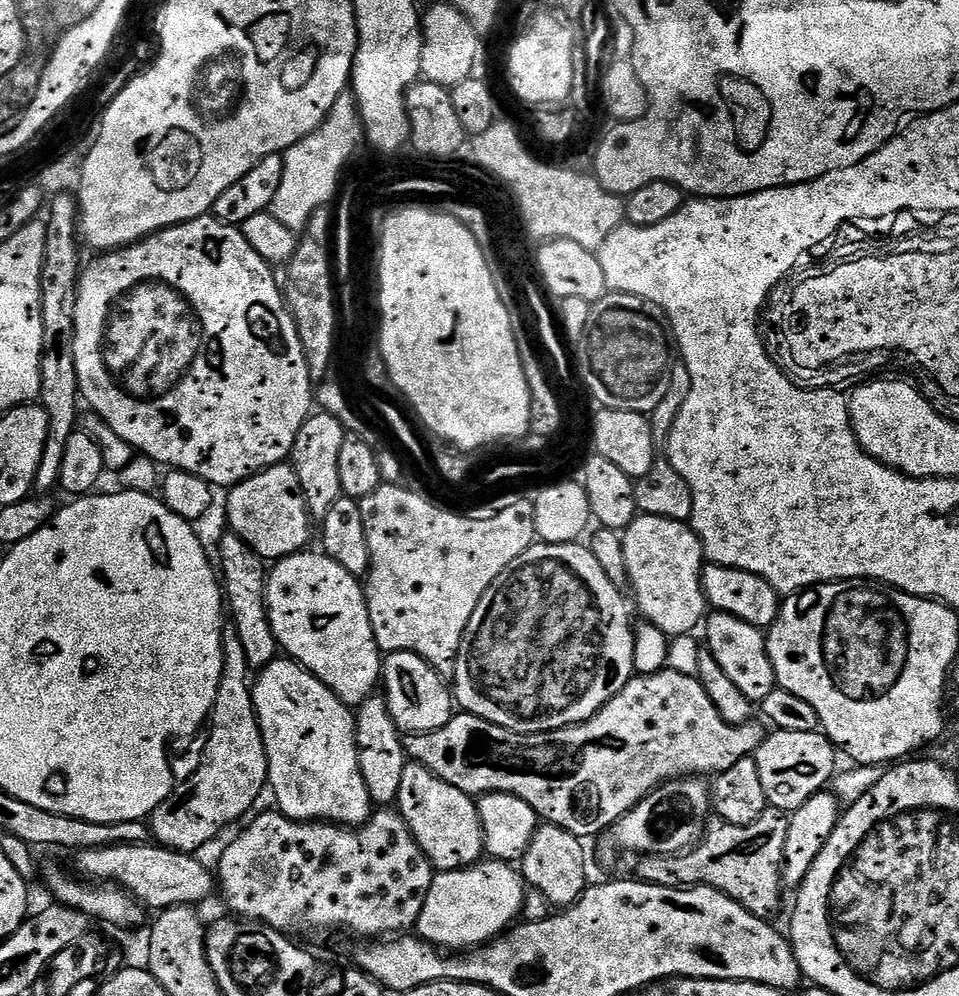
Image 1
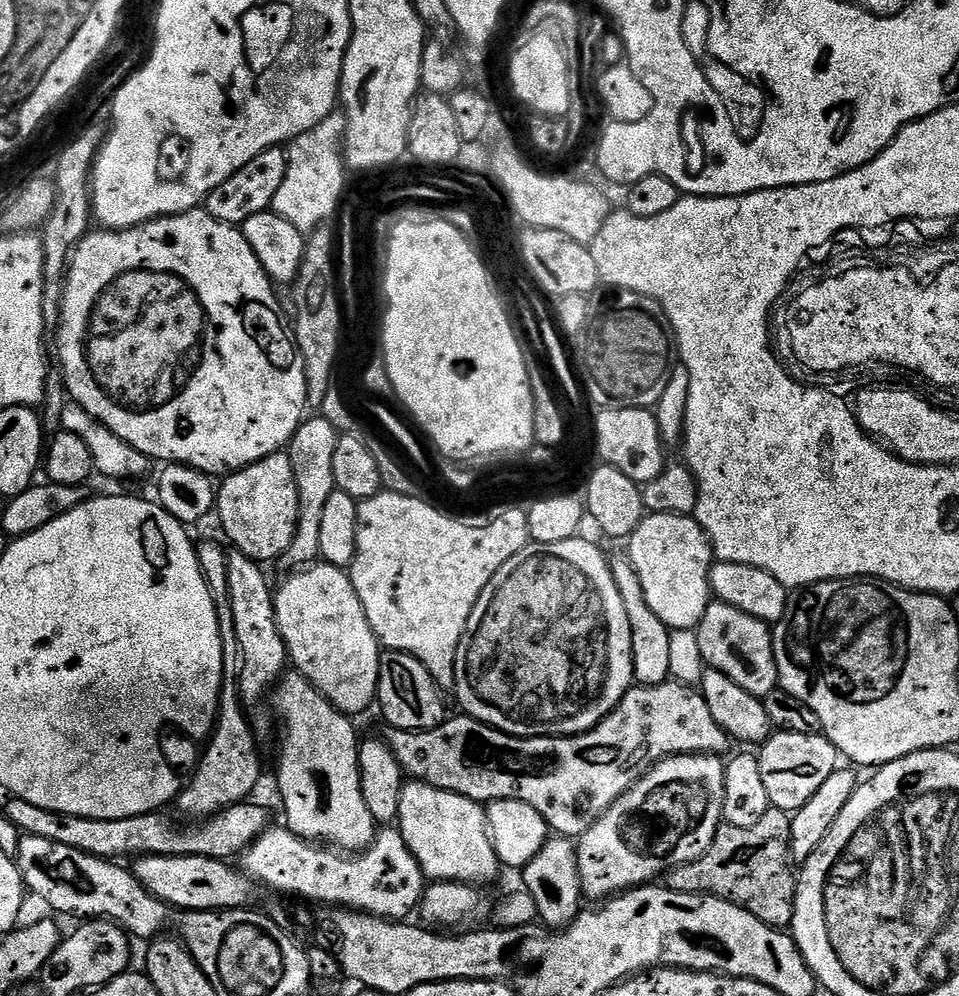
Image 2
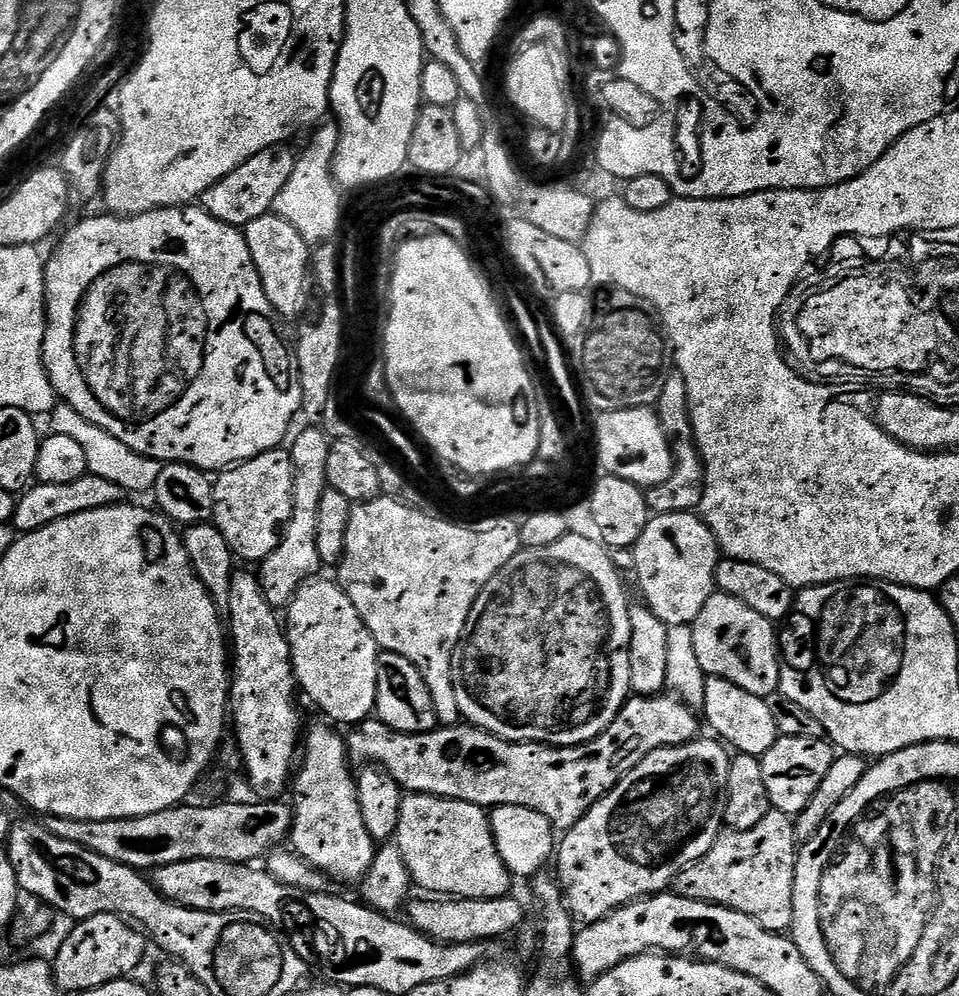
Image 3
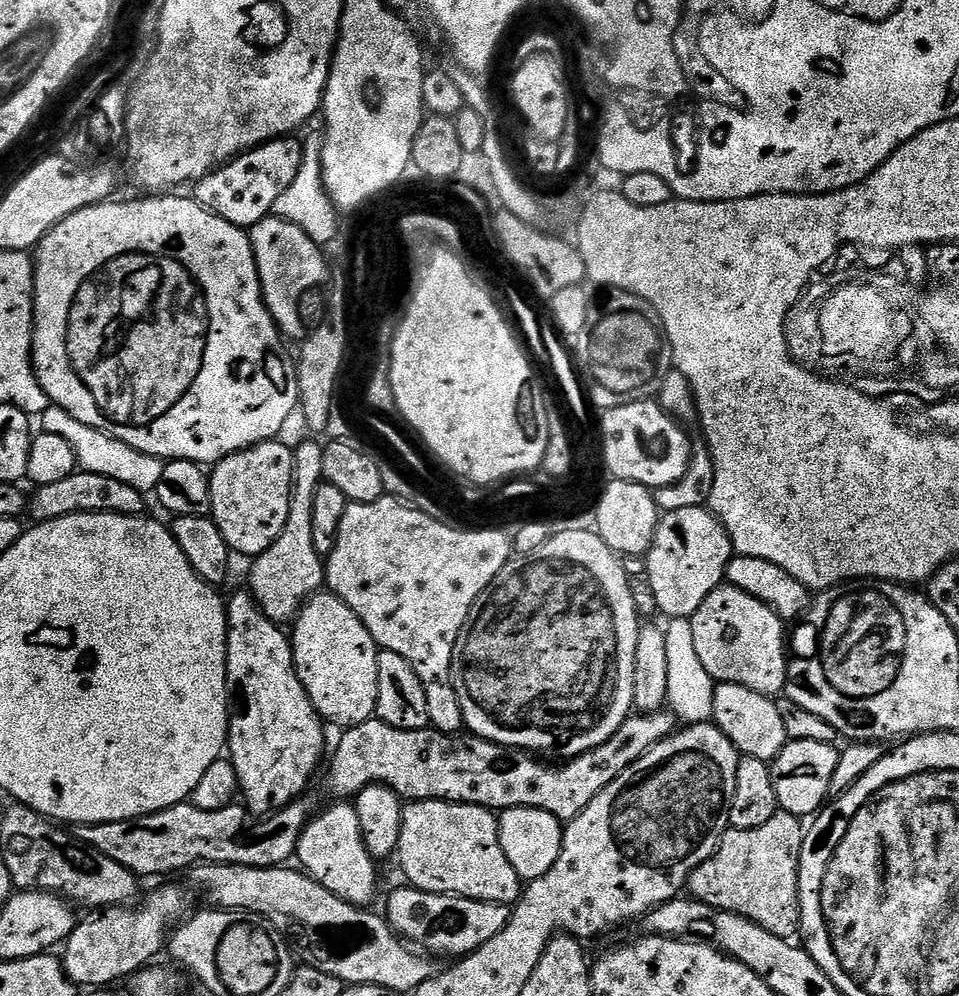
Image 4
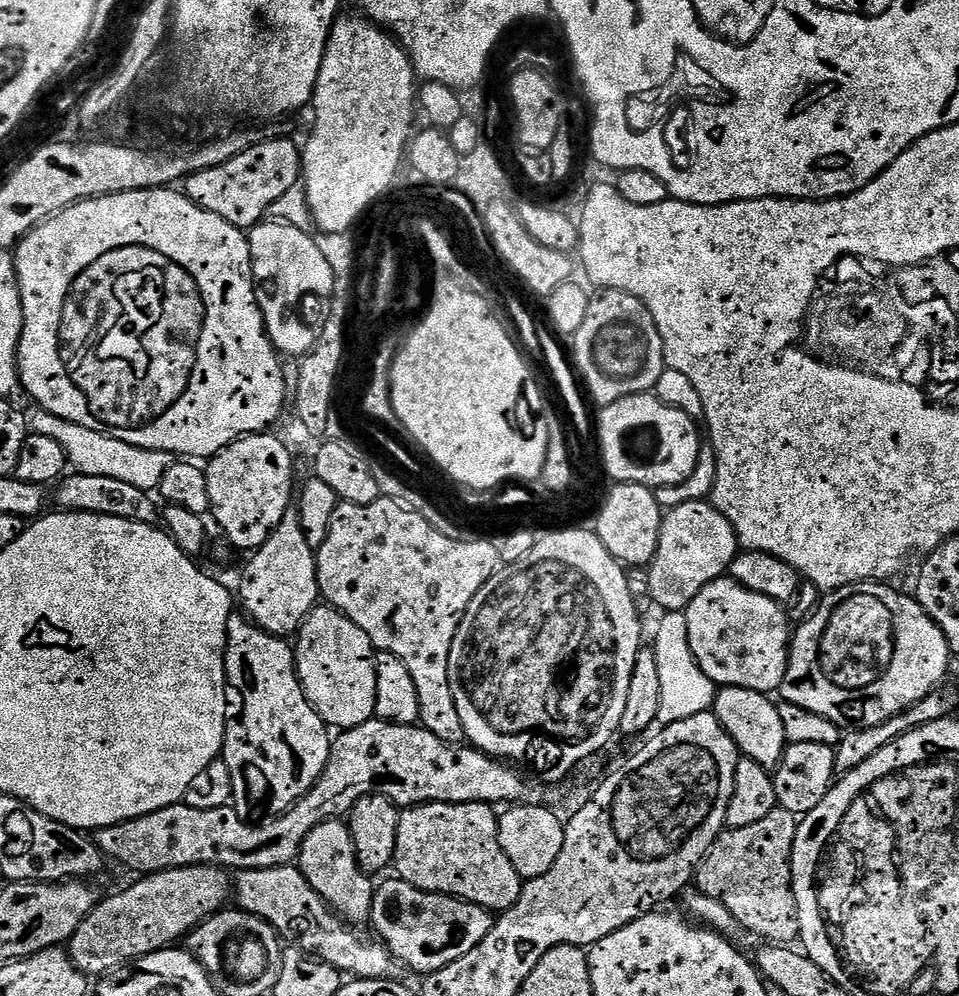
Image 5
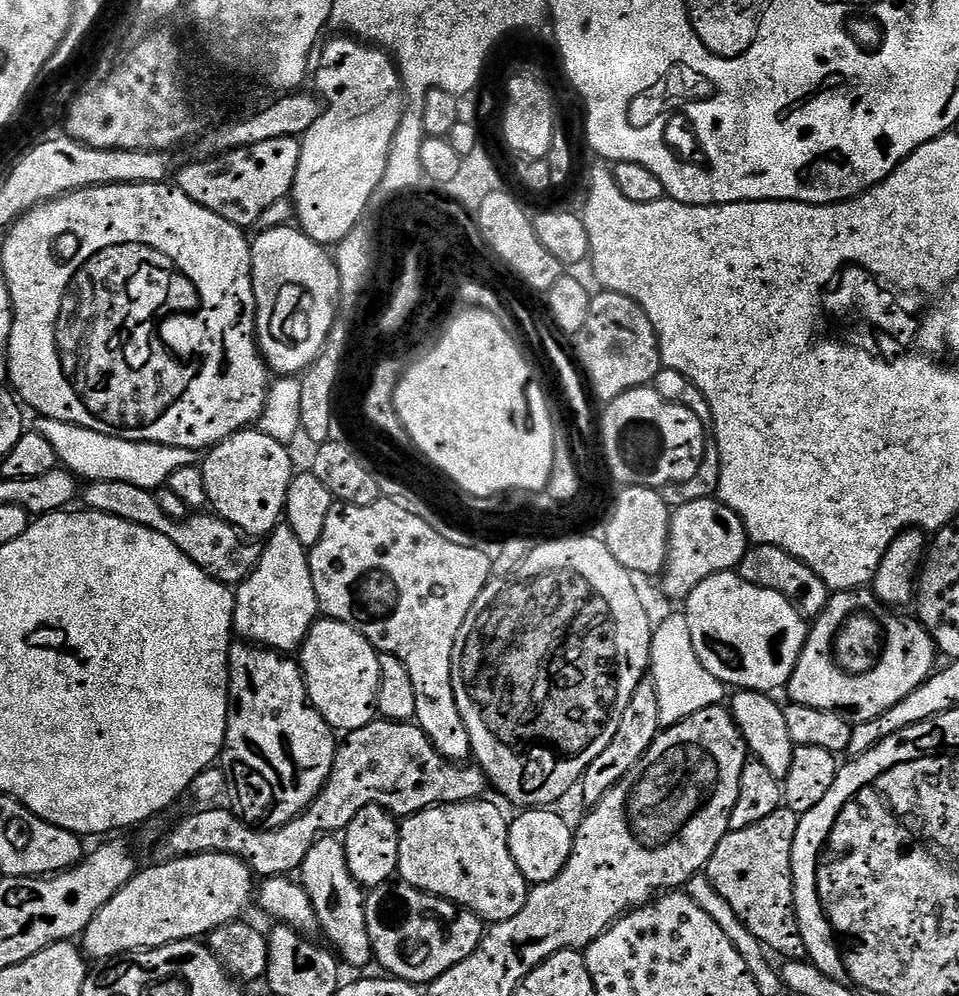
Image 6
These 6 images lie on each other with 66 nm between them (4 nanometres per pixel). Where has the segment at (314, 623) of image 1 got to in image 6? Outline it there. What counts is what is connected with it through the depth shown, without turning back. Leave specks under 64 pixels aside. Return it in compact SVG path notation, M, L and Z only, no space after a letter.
M327 618L317 619L299 649L298 663L304 670L308 699L337 733L353 732L377 719L380 653L354 626Z

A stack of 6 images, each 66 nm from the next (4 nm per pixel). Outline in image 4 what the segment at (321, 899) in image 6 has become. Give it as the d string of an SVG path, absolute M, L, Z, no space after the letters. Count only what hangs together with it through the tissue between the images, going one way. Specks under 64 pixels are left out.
M336 802L333 808L322 812L313 815L304 827L296 847L295 859L300 860L299 867L308 873L309 878L326 886L330 894L360 908L368 908L376 896L378 864L366 850L366 842L362 842L362 826L358 826L355 807L348 802Z

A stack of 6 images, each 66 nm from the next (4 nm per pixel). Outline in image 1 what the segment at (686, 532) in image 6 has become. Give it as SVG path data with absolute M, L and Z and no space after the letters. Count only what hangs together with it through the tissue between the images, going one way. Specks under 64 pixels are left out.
M637 515L632 525L623 529L625 564L628 571L630 592L636 595L636 604L645 621L653 624L669 638L695 633L705 619L706 601L700 575L704 572L704 547L696 537L691 523L657 516Z

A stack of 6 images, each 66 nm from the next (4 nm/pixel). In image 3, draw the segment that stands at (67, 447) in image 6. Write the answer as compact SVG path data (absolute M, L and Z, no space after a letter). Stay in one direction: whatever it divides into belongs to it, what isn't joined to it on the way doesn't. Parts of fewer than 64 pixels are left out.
M57 403L50 413L50 419L52 419L52 426L50 426L52 432L66 434L66 438L70 438L73 442L78 442L78 446L82 446L82 451L86 454L86 466L91 475L115 482L118 486L122 486L125 493L128 494L132 494L132 492L151 493L155 489L162 467L161 461L144 456L141 452L136 452L130 446L126 446L126 442L122 442L118 438L114 438L114 434L102 430L102 426L94 426L94 422L82 418L82 414L78 414L78 410L74 410L74 406L69 404Z

